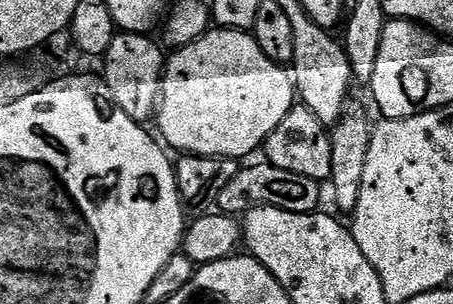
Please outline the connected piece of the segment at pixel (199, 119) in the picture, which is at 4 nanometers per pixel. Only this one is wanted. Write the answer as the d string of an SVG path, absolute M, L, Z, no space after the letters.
M216 27L167 58L154 125L160 128L163 144L169 150L177 149L177 154L241 159L263 146L274 127L286 119L297 97L289 70L269 59L251 32Z

